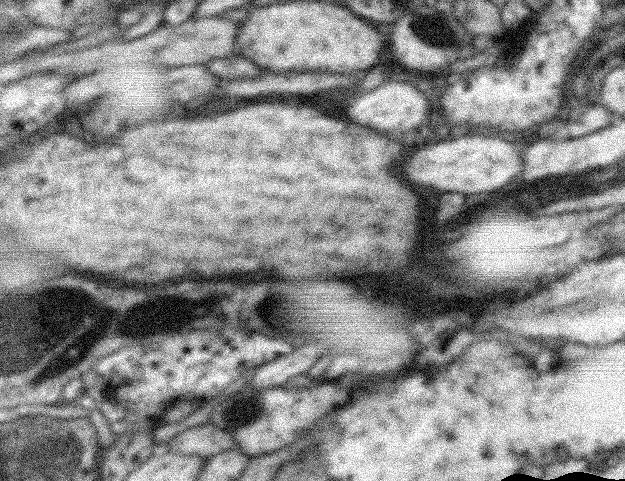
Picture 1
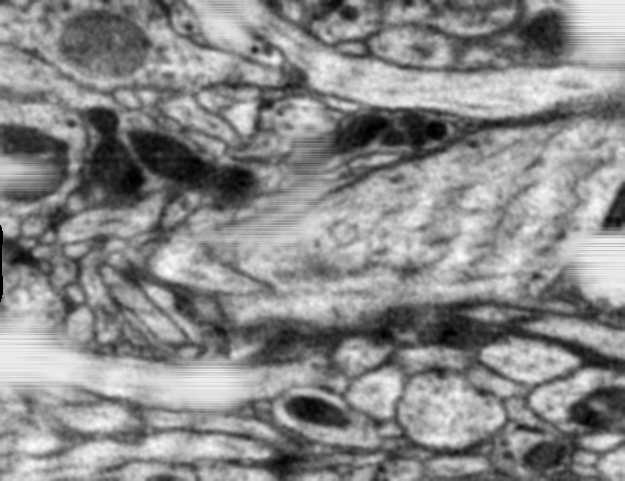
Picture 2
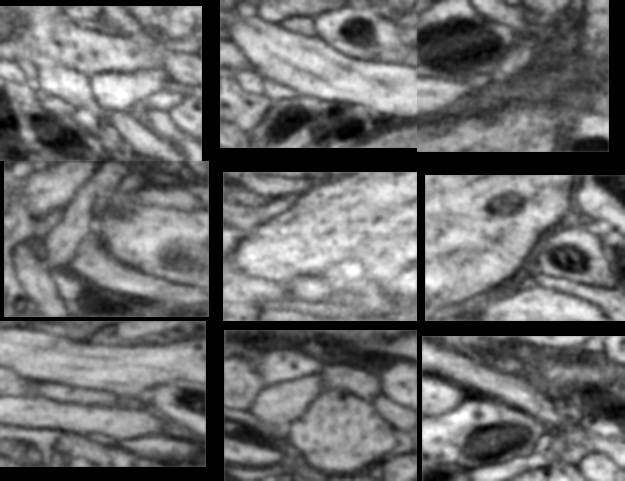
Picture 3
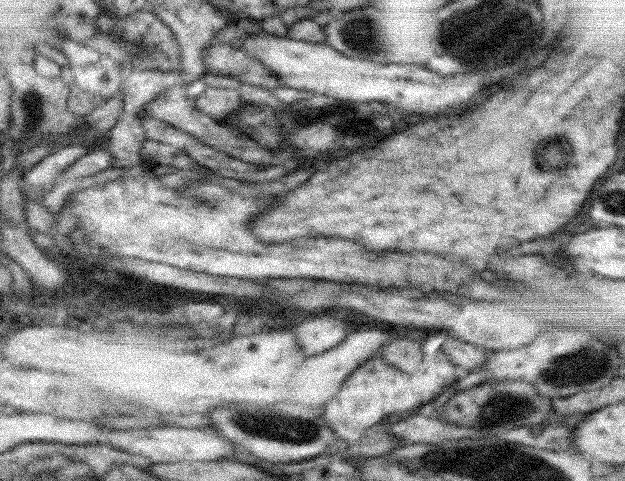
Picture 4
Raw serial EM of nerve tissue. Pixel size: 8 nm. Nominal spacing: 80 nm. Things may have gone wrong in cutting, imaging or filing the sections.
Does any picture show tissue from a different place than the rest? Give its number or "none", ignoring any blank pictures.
none

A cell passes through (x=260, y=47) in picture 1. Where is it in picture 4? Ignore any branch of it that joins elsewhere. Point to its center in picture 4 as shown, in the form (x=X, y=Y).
(x=374, y=408)

